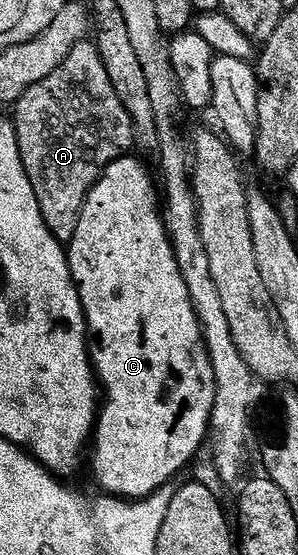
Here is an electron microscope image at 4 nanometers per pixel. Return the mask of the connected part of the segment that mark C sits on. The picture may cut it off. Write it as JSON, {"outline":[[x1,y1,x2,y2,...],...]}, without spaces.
{"outline":[[128,155,125,157,118,157,110,167,106,169,99,177,99,181,94,187,87,193,85,199,85,207,81,211,81,223,77,223,77,235,73,235,73,239,69,243,67,249,67,261,71,264,71,277,75,281,75,286,79,292,79,298,81,299,81,307,85,311,85,319,87,320,87,335,89,338,89,348,91,350,91,363,95,367,95,375,98,384,101,386,102,392,105,396,101,401,101,412,98,414,95,422,95,431,93,434,93,453,95,449,95,481,104,489,104,494,114,495,120,499,138,499,140,497,147,497,151,493,156,493,161,488,164,488,171,480,194,459,199,453,199,448,205,445,205,442,209,437,209,430,211,427,211,412,213,411,213,403,215,402,215,376,213,375,213,367,211,366,211,360,207,354,207,348,203,342,203,329,199,325,197,319,197,311,193,311,193,303,189,299,189,287,185,285,185,279,181,277,181,271,177,267,177,259,175,258,175,252,171,246,171,234,167,230,167,224,165,222,164,214,161,212,161,197,157,192,157,181,151,178,151,173,138,161,140,158,135,155]]}

